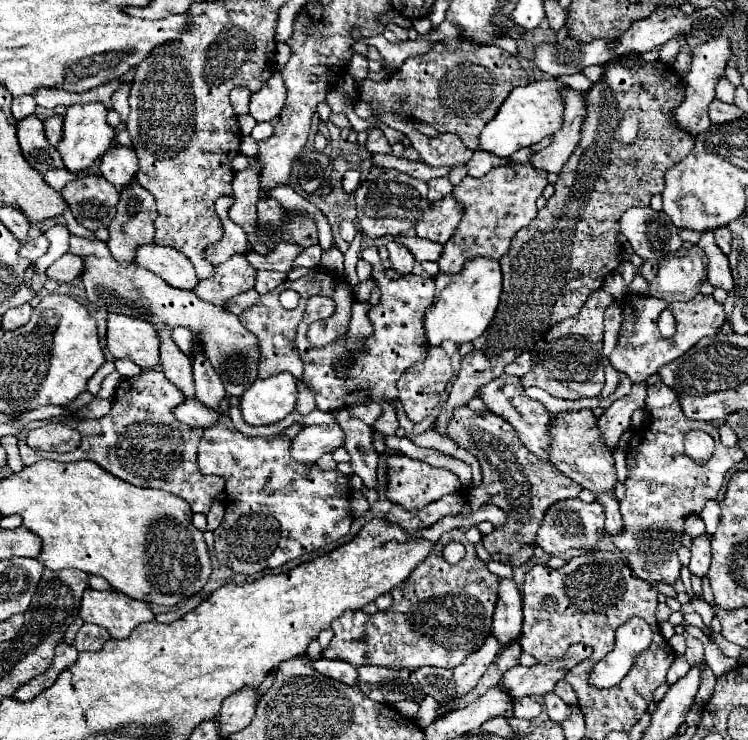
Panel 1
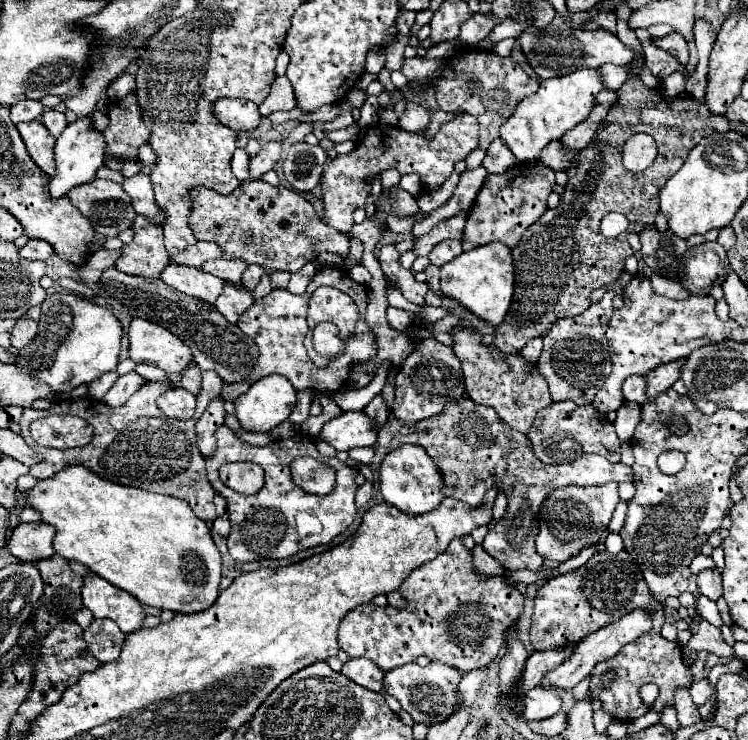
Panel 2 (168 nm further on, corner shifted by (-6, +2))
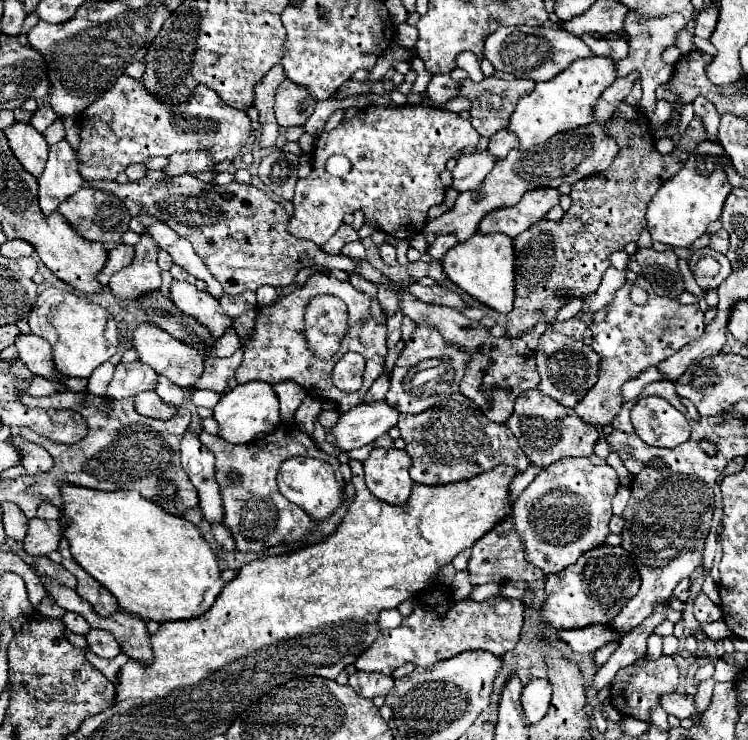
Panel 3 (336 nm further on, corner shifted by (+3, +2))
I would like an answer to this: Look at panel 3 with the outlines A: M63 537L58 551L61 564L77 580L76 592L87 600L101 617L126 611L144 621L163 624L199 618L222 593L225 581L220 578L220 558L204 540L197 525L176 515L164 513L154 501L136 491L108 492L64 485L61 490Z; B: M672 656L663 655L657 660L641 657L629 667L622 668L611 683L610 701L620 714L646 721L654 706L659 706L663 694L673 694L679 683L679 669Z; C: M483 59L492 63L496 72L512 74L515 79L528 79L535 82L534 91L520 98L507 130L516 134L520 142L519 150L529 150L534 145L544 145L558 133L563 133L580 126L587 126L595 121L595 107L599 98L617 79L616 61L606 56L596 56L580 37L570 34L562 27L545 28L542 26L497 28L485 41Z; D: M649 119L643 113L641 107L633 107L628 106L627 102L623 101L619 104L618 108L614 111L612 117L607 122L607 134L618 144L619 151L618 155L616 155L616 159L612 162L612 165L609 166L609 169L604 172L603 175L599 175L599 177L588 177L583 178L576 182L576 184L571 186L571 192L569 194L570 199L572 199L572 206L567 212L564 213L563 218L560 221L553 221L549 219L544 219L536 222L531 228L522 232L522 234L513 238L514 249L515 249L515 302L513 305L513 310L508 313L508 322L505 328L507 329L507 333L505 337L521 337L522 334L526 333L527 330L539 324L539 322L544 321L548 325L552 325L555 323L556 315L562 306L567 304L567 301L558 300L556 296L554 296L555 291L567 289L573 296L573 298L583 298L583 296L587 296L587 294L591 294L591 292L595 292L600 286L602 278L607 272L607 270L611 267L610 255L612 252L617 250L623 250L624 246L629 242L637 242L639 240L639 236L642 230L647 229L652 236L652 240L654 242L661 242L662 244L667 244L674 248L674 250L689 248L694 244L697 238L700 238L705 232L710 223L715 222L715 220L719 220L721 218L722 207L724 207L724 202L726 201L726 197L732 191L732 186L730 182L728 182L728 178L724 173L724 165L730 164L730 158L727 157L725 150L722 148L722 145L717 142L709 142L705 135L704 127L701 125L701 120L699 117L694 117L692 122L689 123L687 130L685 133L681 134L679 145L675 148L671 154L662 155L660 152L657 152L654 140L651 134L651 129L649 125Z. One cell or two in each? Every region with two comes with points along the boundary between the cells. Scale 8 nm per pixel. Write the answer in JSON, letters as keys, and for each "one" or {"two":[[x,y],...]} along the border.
{"A":{"two":[[63,537],[67,539],[73,558],[112,594],[116,600],[116,605],[121,610]]},"B":"one","C":{"two":[[594,55],[575,59],[550,79],[535,83]]},"D":{"two":[[707,139],[686,158],[683,166],[647,203],[644,214],[647,228]]}}

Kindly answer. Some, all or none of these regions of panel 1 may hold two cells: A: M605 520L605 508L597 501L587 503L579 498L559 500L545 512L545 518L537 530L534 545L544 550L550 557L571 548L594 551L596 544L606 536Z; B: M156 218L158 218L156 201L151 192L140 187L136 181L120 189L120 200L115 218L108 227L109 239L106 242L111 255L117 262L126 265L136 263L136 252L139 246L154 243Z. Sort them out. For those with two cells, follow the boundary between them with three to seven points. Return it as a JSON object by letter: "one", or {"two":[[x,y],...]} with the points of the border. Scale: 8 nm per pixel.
{"A":"one","B":"one"}

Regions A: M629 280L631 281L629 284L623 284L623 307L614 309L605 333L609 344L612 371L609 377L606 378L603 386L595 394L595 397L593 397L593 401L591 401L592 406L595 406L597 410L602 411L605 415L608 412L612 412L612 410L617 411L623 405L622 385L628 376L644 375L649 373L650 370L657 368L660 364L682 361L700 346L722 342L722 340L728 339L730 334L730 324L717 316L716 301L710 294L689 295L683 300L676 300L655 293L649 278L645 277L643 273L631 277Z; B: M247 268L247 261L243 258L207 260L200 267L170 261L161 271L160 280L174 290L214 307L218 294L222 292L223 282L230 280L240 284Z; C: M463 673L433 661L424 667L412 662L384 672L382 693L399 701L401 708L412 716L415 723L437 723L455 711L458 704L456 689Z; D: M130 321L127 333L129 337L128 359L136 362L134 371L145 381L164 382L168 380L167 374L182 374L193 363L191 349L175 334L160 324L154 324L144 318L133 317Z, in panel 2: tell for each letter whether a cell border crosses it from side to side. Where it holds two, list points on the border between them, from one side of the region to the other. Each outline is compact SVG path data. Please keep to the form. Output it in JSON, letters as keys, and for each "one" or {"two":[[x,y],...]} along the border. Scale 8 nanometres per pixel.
{"A":"one","B":{"two":[[200,266],[204,271],[213,273],[224,280]]},"C":"one","D":{"two":[[136,365],[152,364],[160,367],[166,374]]}}

